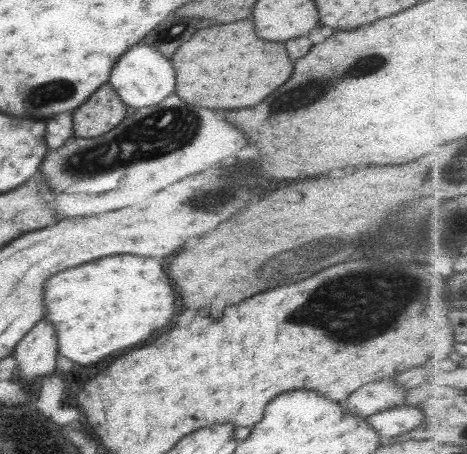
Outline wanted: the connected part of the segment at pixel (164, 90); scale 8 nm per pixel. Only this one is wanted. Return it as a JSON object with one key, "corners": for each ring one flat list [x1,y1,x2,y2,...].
{"corners":[[141,42,141,44,131,46,131,50,127,50,125,54,121,54,121,58,117,60,117,64,111,70,107,84,117,92,117,96,125,106,145,108,145,106,159,104,165,96,169,96,173,92,175,72,171,68,171,64,155,48,145,46]]}

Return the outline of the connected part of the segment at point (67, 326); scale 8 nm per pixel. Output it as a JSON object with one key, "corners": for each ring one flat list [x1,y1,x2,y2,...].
{"corners":[[121,254,85,262,83,266,71,267,47,279,43,283,45,312,41,319,47,320,46,322,55,327,59,356,79,366,89,366,91,362,95,364,107,354,137,346,139,342,147,340,149,334,155,330,155,326,161,328,167,324,167,320,171,318,171,304,175,314,175,296,161,266,155,264,153,258]]}

